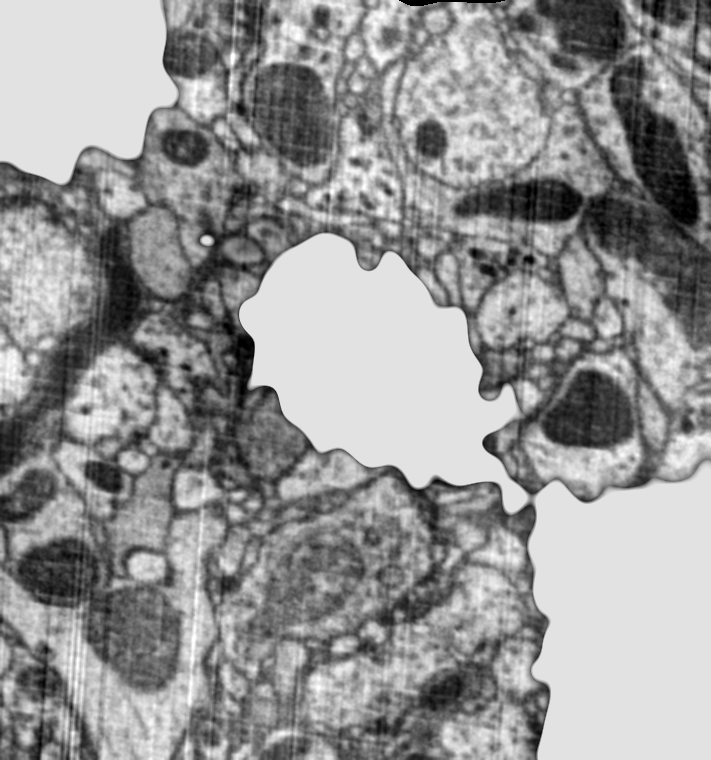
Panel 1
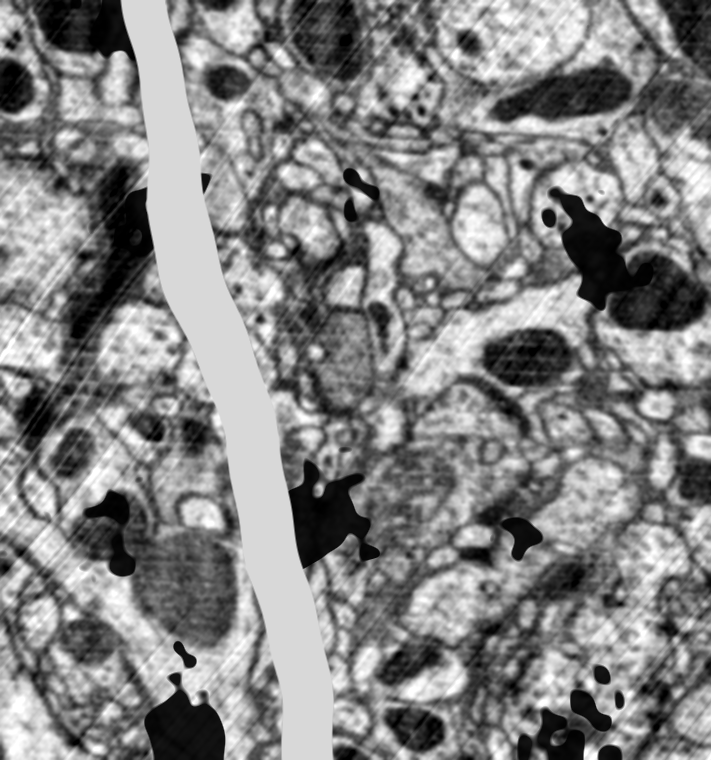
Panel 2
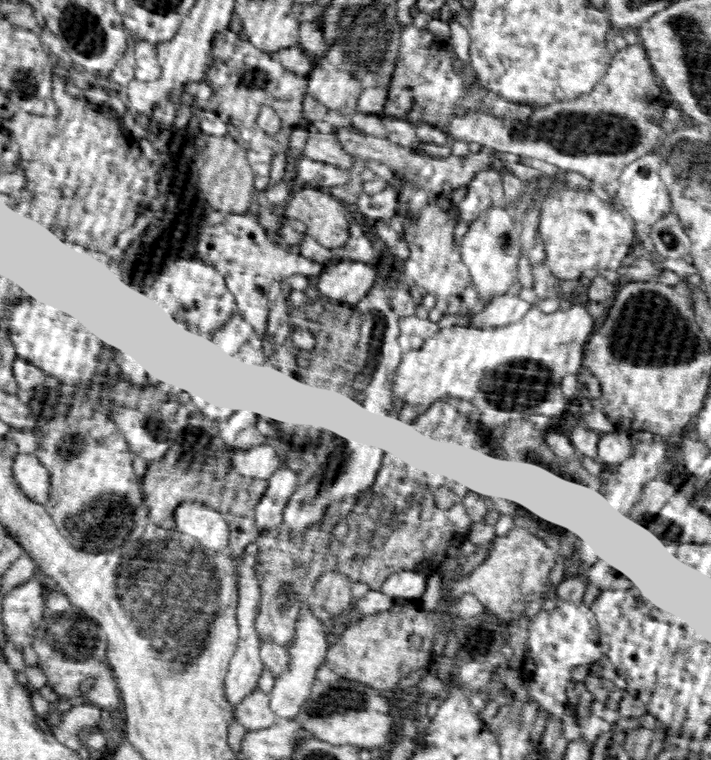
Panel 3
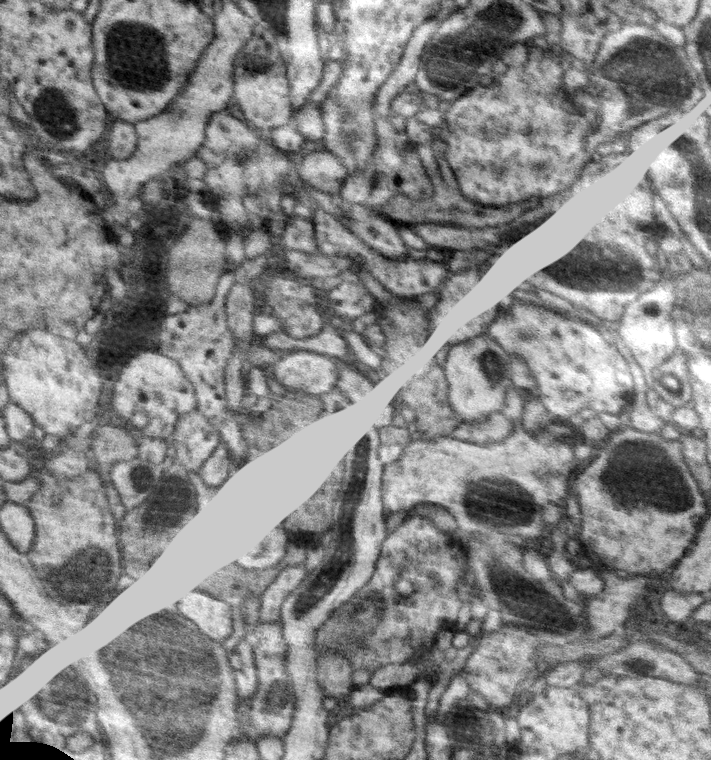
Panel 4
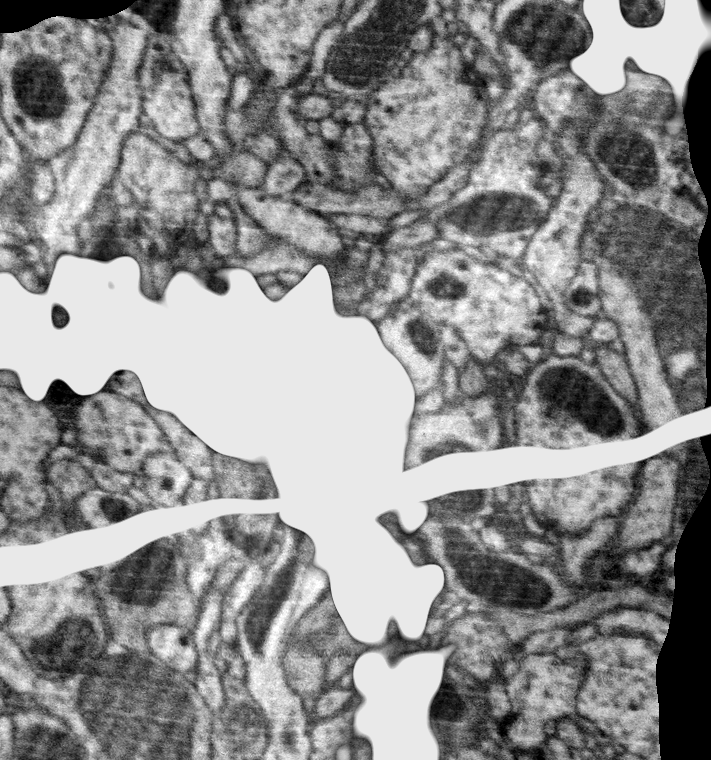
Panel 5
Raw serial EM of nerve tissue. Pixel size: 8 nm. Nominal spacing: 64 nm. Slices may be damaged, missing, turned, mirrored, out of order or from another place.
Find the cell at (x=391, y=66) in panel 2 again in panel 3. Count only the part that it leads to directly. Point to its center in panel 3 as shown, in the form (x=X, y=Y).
(x=426, y=89)

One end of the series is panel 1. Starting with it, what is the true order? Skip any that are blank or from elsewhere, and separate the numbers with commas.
1, 2, 3, 4, 5

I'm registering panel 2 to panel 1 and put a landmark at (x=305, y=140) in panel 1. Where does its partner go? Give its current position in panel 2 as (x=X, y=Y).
(x=343, y=60)

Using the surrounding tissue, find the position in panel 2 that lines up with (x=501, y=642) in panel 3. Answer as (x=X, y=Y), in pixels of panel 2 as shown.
(x=586, y=574)

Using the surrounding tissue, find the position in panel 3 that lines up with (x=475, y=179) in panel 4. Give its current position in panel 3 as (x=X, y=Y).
(x=498, y=75)

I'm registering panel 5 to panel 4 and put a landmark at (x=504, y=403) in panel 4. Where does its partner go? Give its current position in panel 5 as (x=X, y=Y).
(x=438, y=363)

